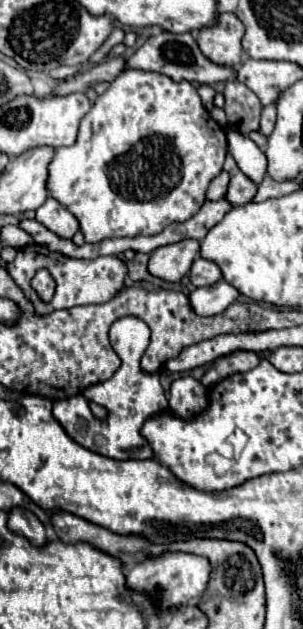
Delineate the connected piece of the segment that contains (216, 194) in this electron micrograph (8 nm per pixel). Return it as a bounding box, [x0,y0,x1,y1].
[207,172,229,200]

